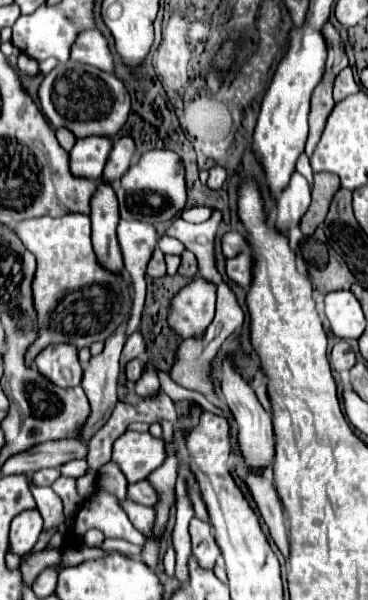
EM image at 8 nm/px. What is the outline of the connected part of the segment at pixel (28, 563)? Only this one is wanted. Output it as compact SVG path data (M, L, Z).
M55 548L55 550L43 550L43 552L37 552L37 554L33 554L31 558L27 558L25 562L23 562L23 566L21 566L21 572L23 572L23 576L25 576L25 582L27 584L33 584L33 578L43 570L43 568L47 568L47 566L51 566L51 564L57 564L59 562L59 548Z

